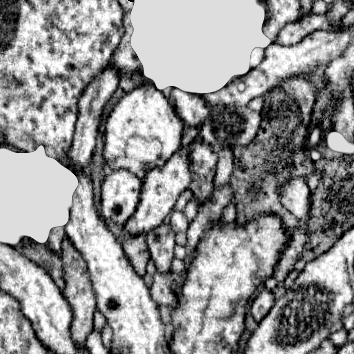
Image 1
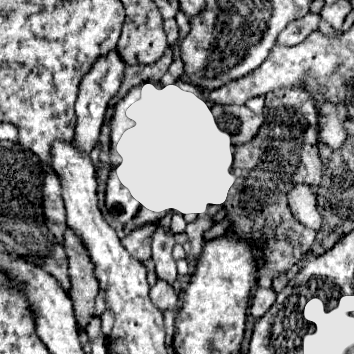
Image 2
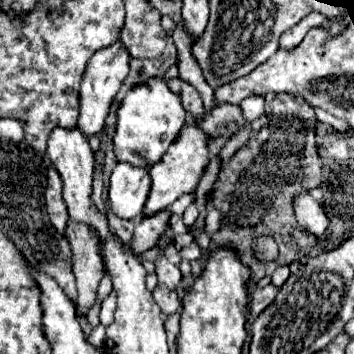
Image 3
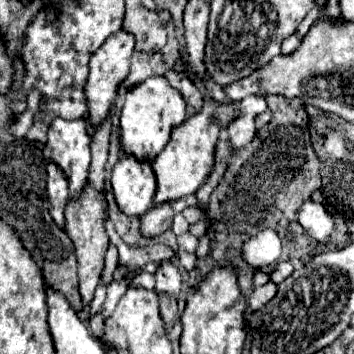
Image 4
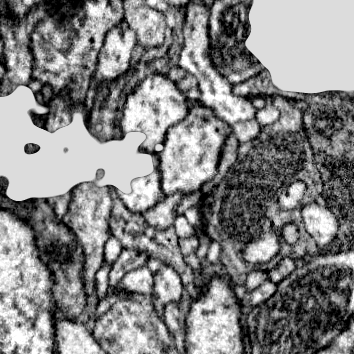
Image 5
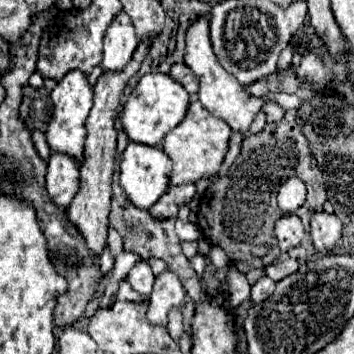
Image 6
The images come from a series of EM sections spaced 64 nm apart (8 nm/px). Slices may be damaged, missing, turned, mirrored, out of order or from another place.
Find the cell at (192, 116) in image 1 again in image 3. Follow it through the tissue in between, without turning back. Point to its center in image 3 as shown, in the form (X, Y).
(190, 98)

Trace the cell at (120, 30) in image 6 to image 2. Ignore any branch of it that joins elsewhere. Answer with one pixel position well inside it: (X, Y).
(98, 87)

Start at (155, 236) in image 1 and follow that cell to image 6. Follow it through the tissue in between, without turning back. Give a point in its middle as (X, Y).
(168, 293)

